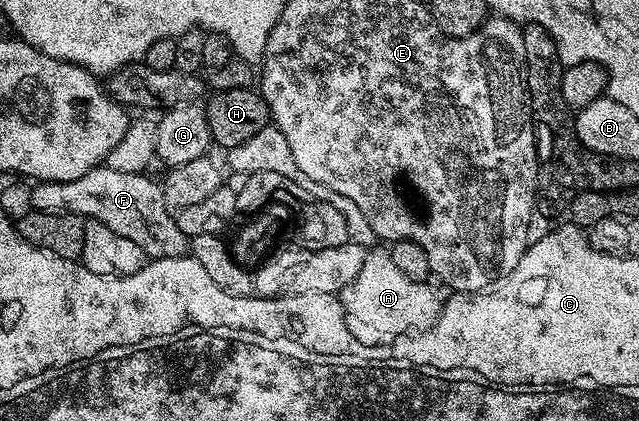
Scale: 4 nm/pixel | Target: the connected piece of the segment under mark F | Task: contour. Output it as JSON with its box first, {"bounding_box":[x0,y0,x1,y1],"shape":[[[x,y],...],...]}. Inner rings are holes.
{"bounding_box":[30,164,189,259],"shape":[[[100,164],[93,167],[89,172],[85,172],[85,176],[77,176],[77,180],[39,182],[36,185],[36,190],[31,194],[32,203],[30,205],[46,214],[77,214],[84,220],[89,218],[97,220],[101,224],[105,224],[105,228],[113,228],[113,232],[117,232],[117,236],[125,236],[125,240],[133,240],[133,244],[138,244],[146,252],[148,259],[182,259],[188,253],[189,239],[175,223],[175,214],[167,205],[162,185],[156,179],[154,182],[153,179],[147,177],[146,173],[117,172],[106,164]]]}

